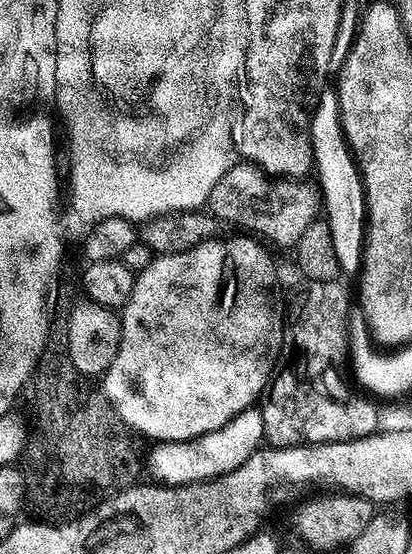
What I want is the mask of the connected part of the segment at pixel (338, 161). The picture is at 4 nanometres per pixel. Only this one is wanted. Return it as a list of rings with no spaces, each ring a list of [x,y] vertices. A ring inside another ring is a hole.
[[[334,90],[325,92],[316,107],[314,104],[309,124],[309,142],[313,171],[314,174],[319,174],[317,187],[321,192],[321,211],[329,225],[329,233],[333,233],[337,265],[344,276],[358,276],[363,265],[367,204],[363,197],[363,181],[359,178],[359,168],[355,166],[347,141],[343,138],[339,96]]]

